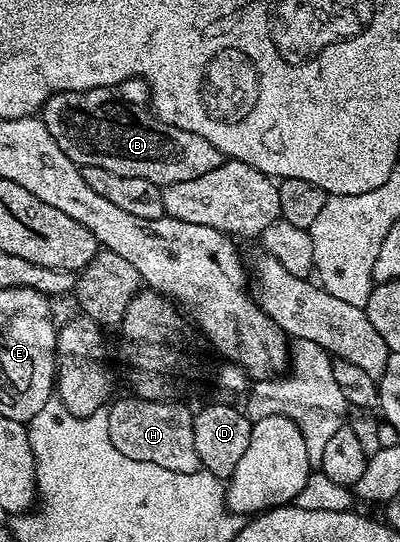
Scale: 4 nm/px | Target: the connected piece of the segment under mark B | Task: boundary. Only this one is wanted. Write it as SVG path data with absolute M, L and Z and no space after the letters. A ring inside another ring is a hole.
M90 89L84 93L54 93L43 104L41 119L49 135L57 139L57 147L61 147L61 151L65 151L65 155L69 155L69 159L73 159L76 165L105 167L105 171L113 171L113 175L133 175L149 179L149 183L160 187L181 183L185 179L197 179L197 175L213 171L225 160L223 152L213 147L209 139L193 135L193 131L181 131L180 128L166 124L146 108L128 108L111 89Z

